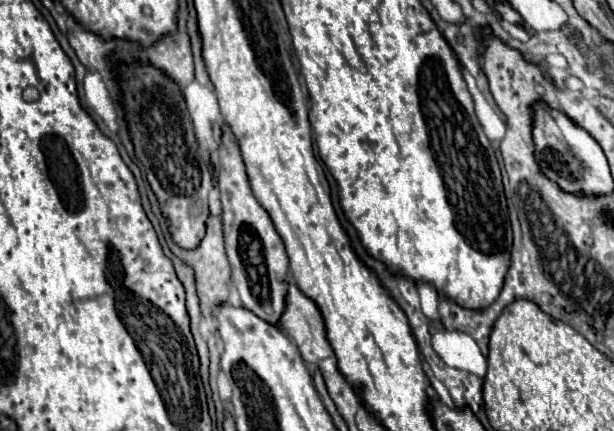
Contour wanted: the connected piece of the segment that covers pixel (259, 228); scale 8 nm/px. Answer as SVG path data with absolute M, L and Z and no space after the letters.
M226 122L222 124L222 140L218 146L218 158L220 158L218 188L220 188L220 202L222 202L224 244L226 244L230 270L232 270L232 280L236 284L236 290L240 292L242 306L246 310L254 312L268 324L280 326L280 316L284 314L284 300L286 300L286 292L290 284L288 254L268 212L258 204L258 200L254 198L250 190L250 182L246 176L238 142Z

